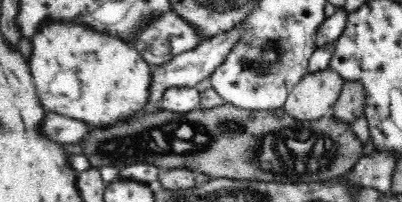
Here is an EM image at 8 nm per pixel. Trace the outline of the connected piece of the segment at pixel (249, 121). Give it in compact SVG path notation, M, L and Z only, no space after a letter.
M226 103L225 105L219 105L212 109L193 109L192 111L186 112L185 114L174 113L171 111L159 111L157 113L149 113L144 117L139 117L132 123L121 123L115 124L115 126L107 127L103 130L97 129L96 131L90 132L90 137L81 142L83 154L90 160L93 167L107 164L107 166L118 166L120 169L123 166L129 166L133 162L150 162L155 163L161 169L172 169L172 168L185 168L196 171L197 174L203 172L208 174L212 178L229 178L233 180L263 180L263 182L285 182L285 184L297 184L297 182L324 182L325 180L341 177L347 174L354 166L355 163L363 156L364 144L361 142L359 137L355 135L353 131L352 122L345 122L335 116L325 116L317 120L297 120L286 113L284 108L275 109L274 111L248 111L233 107L232 104Z

